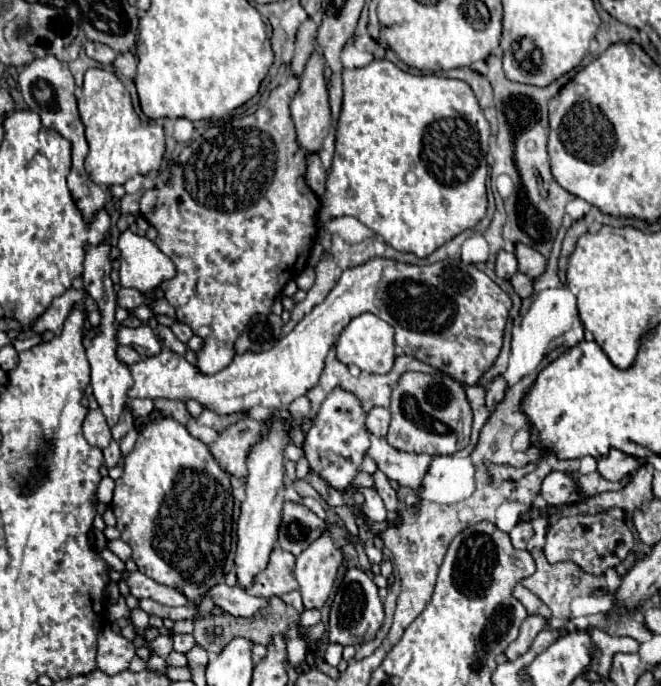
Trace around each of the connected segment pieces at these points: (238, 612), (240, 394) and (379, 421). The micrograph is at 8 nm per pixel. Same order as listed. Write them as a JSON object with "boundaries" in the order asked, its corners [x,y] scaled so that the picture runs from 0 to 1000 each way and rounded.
{"boundaries":[[[[325,851],[307,866],[307,872],[319,872],[325,883],[352,898],[383,898],[404,878],[401,872],[377,869],[362,854],[343,854],[343,851]]],[[[564,376],[552,385],[534,388],[519,397],[507,420],[495,429],[489,443],[477,446],[431,493],[425,493],[416,507],[407,507],[401,513],[371,513],[356,516],[352,528],[331,539],[328,545],[307,545],[298,534],[283,528],[277,519],[244,510],[234,519],[216,522],[204,531],[195,531],[198,548],[204,560],[195,566],[195,580],[259,580],[259,583],[298,583],[307,595],[325,601],[325,603],[359,603],[374,601],[383,592],[401,592],[407,598],[434,595],[449,577],[464,574],[480,557],[489,542],[492,519],[507,499],[507,493],[516,487],[516,481],[543,458],[561,455],[592,472],[598,478],[601,504],[610,507],[616,519],[634,522],[637,528],[685,548],[697,560],[722,560],[728,545],[749,528],[758,504],[761,504],[761,481],[767,469],[767,458],[773,449],[770,431],[728,394],[722,394],[716,385],[685,382],[685,379],[664,379],[646,388],[628,388],[613,385],[589,376]]],[[[564,595],[555,601],[555,624],[561,633],[582,636],[589,624],[589,612],[592,612],[592,603],[585,595]]]]}

